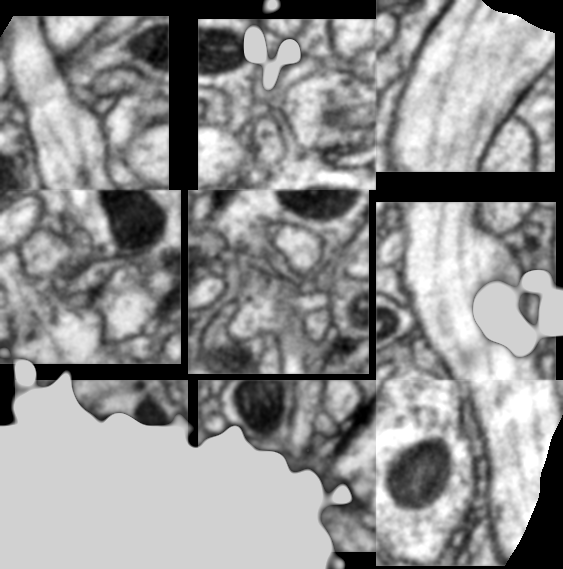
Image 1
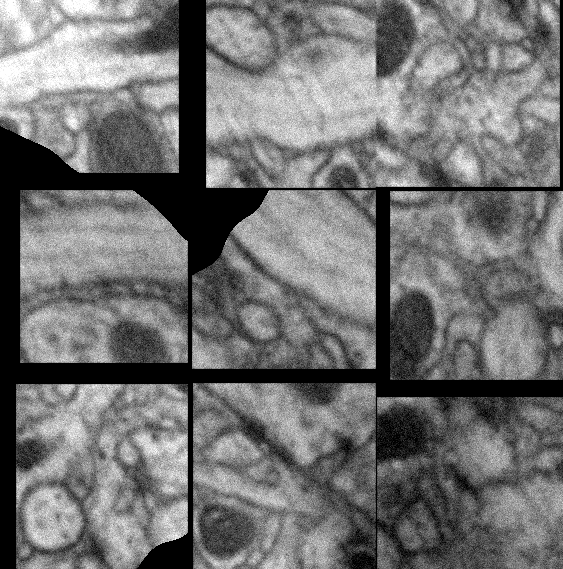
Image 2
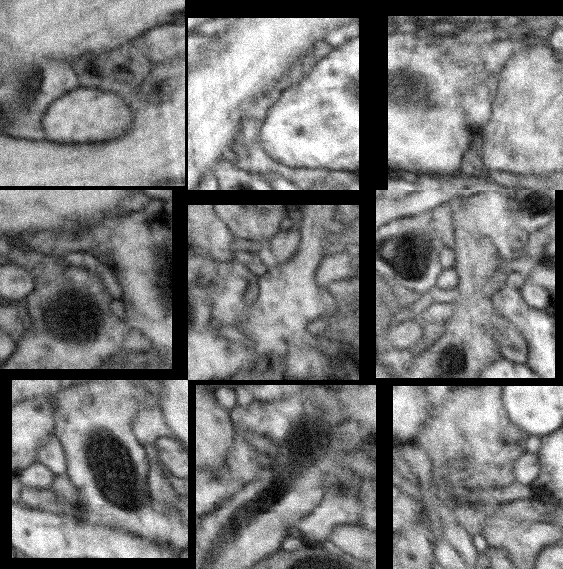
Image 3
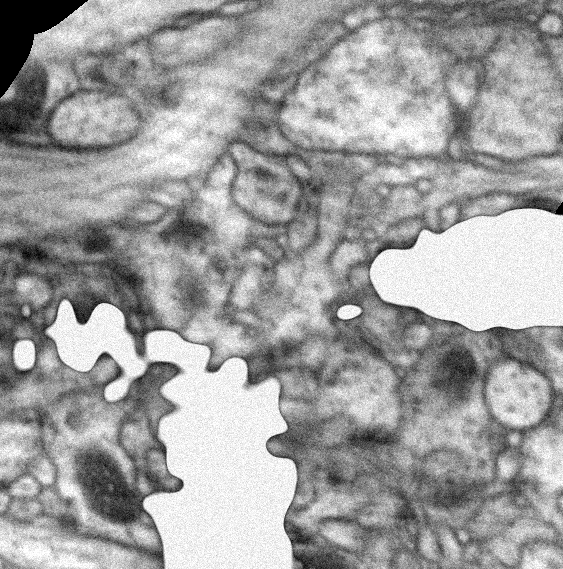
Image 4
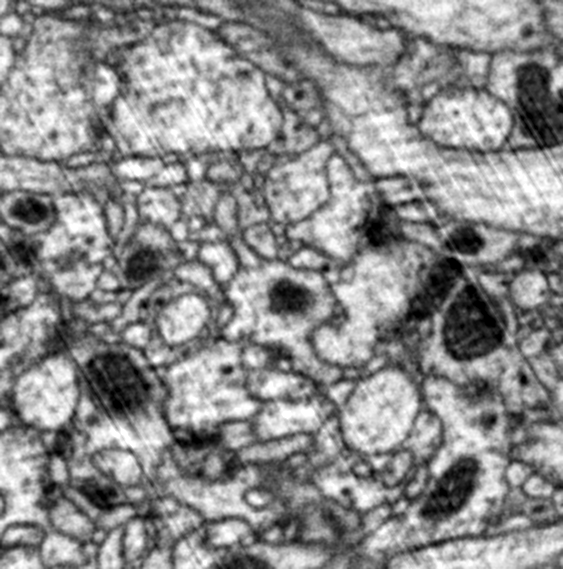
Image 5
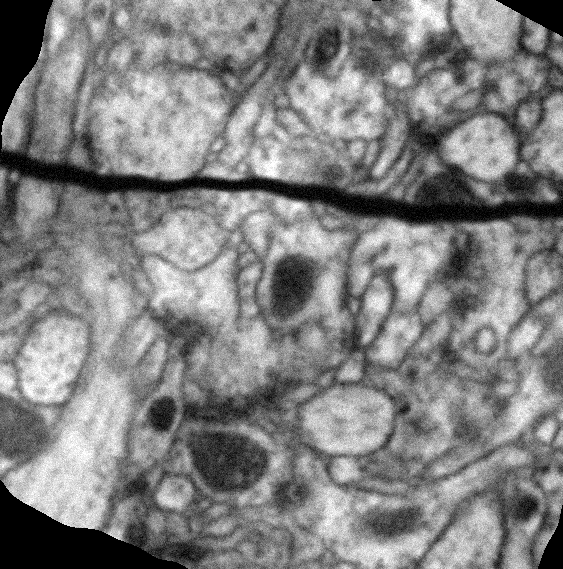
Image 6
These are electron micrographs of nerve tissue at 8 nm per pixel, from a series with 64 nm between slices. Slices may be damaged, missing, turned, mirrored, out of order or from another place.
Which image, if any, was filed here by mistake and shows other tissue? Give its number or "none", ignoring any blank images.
none

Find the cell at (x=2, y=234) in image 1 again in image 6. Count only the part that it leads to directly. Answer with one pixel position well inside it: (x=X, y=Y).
(x=522, y=338)

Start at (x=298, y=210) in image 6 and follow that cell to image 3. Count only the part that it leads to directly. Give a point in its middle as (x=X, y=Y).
(x=339, y=265)

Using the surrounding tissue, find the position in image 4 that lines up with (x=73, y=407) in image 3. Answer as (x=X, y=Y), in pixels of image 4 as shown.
(x=61, y=419)

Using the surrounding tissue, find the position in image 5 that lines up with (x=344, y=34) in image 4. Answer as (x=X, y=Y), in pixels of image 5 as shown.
(x=218, y=34)

